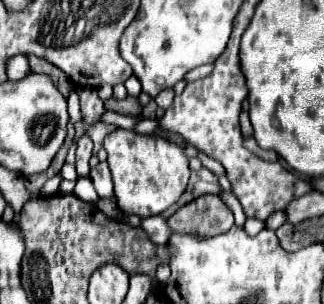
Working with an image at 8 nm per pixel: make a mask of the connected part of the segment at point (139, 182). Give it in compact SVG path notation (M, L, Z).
M116 128L106 136L104 148L108 152L108 166L114 178L114 194L122 212L136 214L140 218L156 216L174 204L186 190L190 178L190 160L178 144L162 140L160 136L146 136Z

